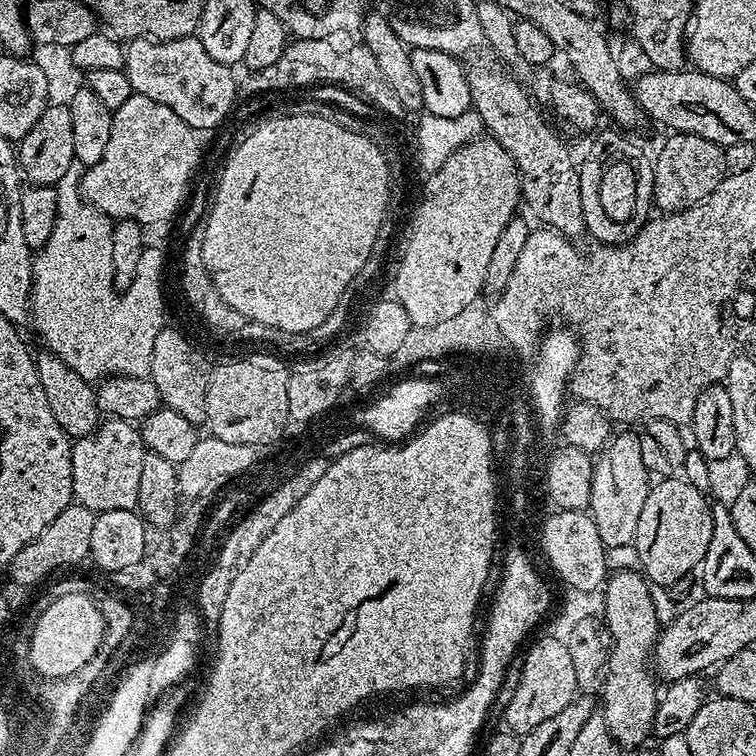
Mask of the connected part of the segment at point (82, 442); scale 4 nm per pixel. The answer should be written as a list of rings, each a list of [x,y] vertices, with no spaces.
[[[105,419],[94,435],[79,437],[72,446],[72,495],[75,503],[86,506],[94,513],[135,509],[138,505],[138,486],[142,482],[142,458],[145,451],[139,427],[127,420]]]

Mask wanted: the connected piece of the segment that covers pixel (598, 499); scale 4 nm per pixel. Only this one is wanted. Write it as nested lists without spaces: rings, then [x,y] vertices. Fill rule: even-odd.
[[[634,434],[618,437],[615,435],[600,450],[593,463],[588,507],[598,529],[598,536],[607,549],[632,544],[638,528],[639,515],[642,514],[643,503],[646,502],[646,494],[650,488],[650,474],[642,462],[639,437]]]

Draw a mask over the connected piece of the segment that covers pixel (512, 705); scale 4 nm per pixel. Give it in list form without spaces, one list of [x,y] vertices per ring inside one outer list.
[[[544,636],[541,640],[535,640],[527,645],[523,653],[524,665],[520,668],[516,689],[513,690],[512,697],[504,708],[503,727],[507,731],[515,732],[521,738],[530,730],[534,730],[534,726],[547,722],[554,718],[554,714],[566,710],[566,706],[570,706],[570,702],[578,695],[574,661],[570,658],[567,643],[556,636]]]

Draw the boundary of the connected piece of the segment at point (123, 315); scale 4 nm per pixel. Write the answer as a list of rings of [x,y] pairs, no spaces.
[[[72,164],[70,170],[66,170],[66,174],[62,174],[62,178],[56,183],[55,190],[58,194],[58,214],[54,222],[54,230],[50,234],[48,241],[38,249],[32,261],[32,314],[30,317],[31,327],[36,327],[38,335],[44,339],[43,347],[47,351],[53,352],[58,358],[62,358],[62,362],[66,362],[66,366],[70,366],[70,370],[74,370],[74,374],[82,374],[82,378],[99,382],[114,376],[142,376],[145,377],[145,369],[148,368],[149,353],[153,352],[152,334],[146,334],[146,298],[138,298],[138,294],[134,294],[136,290],[129,288],[119,292],[115,281],[112,280],[114,274],[113,261],[113,243],[112,225],[113,221],[104,213],[93,208],[87,200],[84,199],[80,190],[80,177],[84,175],[85,165]]]

